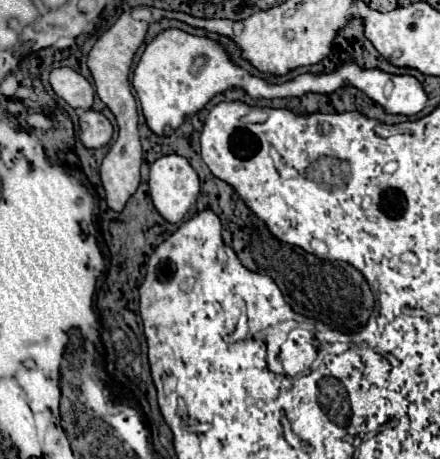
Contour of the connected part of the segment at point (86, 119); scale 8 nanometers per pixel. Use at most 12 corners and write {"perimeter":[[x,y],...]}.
{"perimeter":[[95,110],[79,114],[85,148],[101,148],[113,136],[111,122]]}

